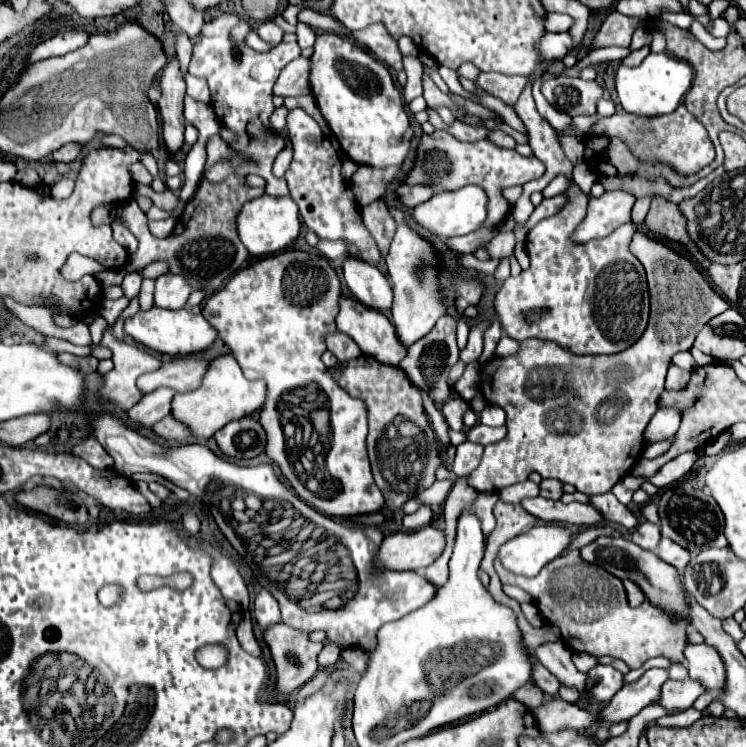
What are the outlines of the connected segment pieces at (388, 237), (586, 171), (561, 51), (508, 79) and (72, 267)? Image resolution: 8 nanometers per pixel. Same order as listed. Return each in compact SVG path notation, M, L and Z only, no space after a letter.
M373 201L369 205L365 205L361 209L361 215L363 215L363 223L365 227L369 229L371 237L375 239L379 251L383 253L383 257L387 255L389 251L389 245L393 241L393 235L395 235L395 219L391 217L389 209L385 207L383 201Z
M585 162L573 167L572 177L580 189L589 196L592 185L596 182L596 172L593 171Z
M545 33L537 43L535 49L545 59L563 59L571 53L571 35L569 33Z
M481 73L475 81L481 89L487 93L493 93L495 97L503 99L507 105L515 105L519 99L527 79L525 76L505 76L499 73Z
M71 253L65 261L65 265L61 267L61 275L67 281L79 281L83 275L97 275L101 271L105 271L105 267L101 263L97 263L91 257L79 255L79 253Z

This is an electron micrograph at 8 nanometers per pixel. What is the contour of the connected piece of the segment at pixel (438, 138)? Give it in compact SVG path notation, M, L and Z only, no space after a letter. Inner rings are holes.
M433 131L431 135L423 135L417 147L417 155L411 171L405 175L403 185L431 185L439 191L457 191L465 185L479 185L489 193L487 218L482 227L499 227L505 217L511 213L511 203L502 196L505 187L523 185L531 179L539 179L545 171L545 165L537 157L524 157L513 149L503 149L493 145L487 139L475 143L463 143L449 135L447 131Z

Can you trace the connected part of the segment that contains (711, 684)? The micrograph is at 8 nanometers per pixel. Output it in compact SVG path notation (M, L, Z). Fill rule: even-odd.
M701 643L701 645L689 645L685 649L687 669L689 677L699 681L707 691L723 693L725 689L725 663L721 655L715 651L715 647Z

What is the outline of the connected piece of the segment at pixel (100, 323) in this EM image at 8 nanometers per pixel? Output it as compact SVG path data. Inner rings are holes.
M99 315L99 319L95 319L95 321L91 323L91 337L93 337L93 343L99 343L101 337L103 337L103 333L105 333L107 329L109 329L107 321Z

